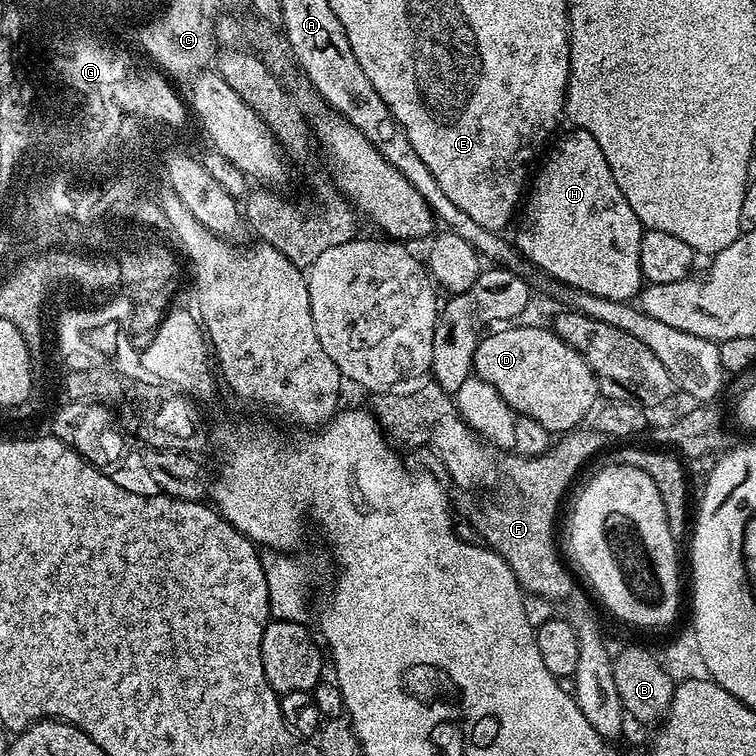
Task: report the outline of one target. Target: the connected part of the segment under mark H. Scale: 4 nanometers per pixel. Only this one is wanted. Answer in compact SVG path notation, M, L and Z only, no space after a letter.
M573 127L571 131L557 142L556 149L549 154L544 173L536 180L532 197L531 192L527 197L528 209L524 212L524 225L514 239L515 247L524 260L537 264L546 275L569 284L569 289L598 298L635 301L645 283L640 251L646 229L638 214L630 210L630 202L626 202L622 190L618 190L618 182L614 182L614 174L610 174L610 162L606 162L606 154L602 154L598 142L594 142L586 130Z

